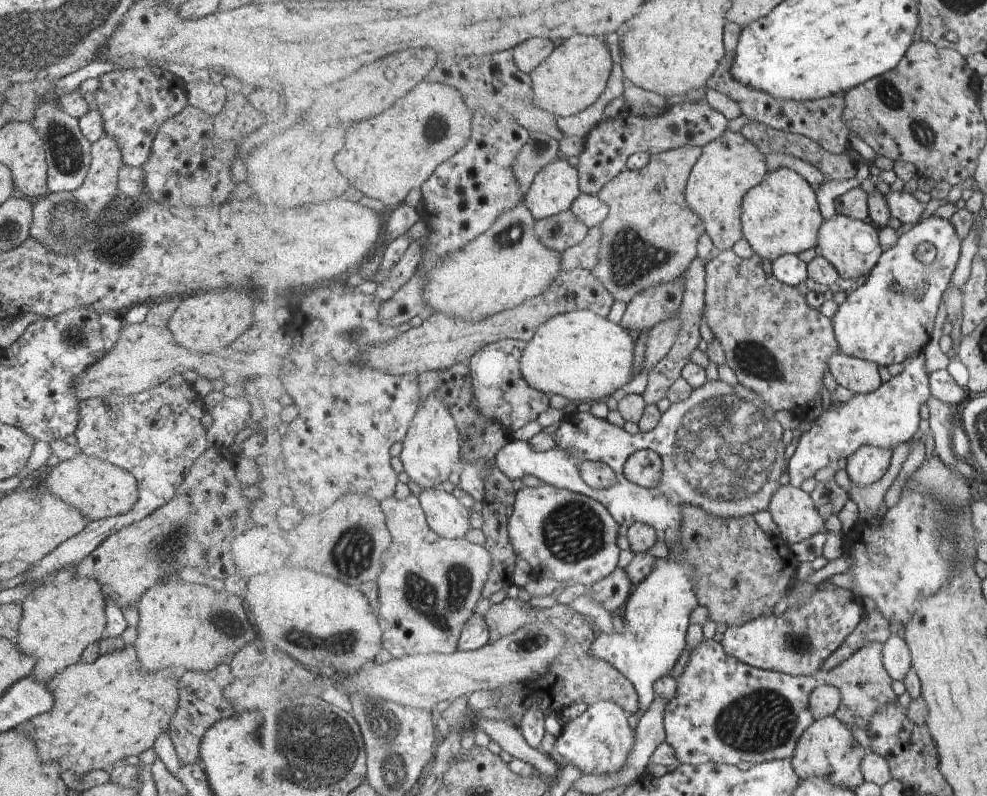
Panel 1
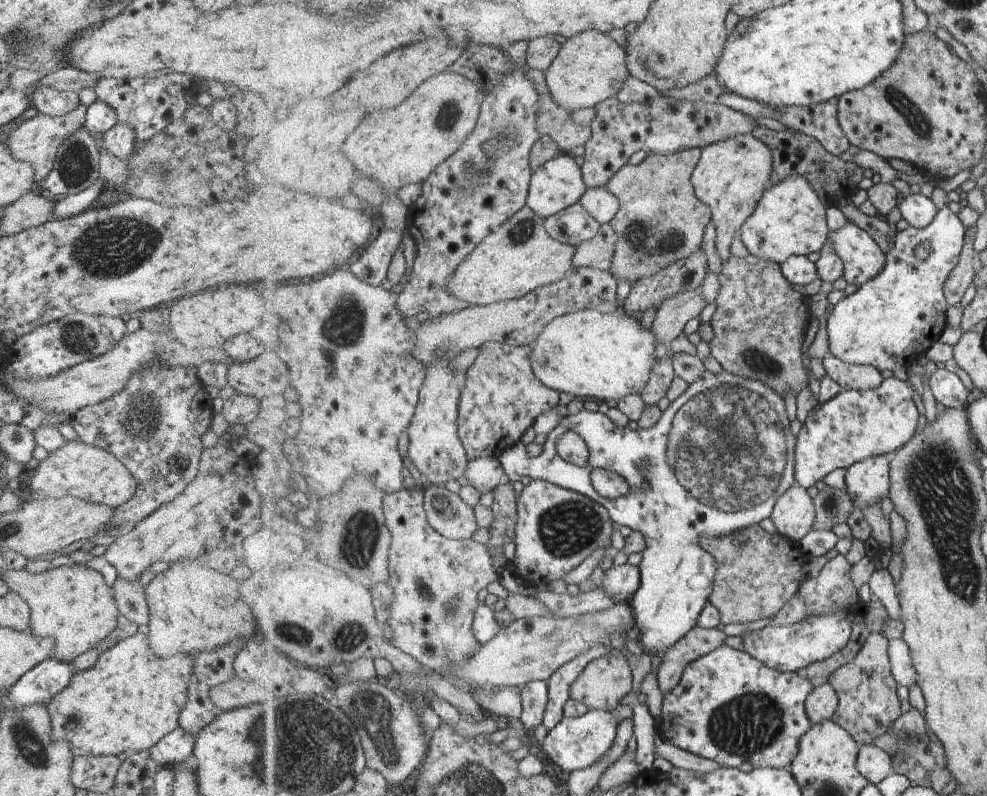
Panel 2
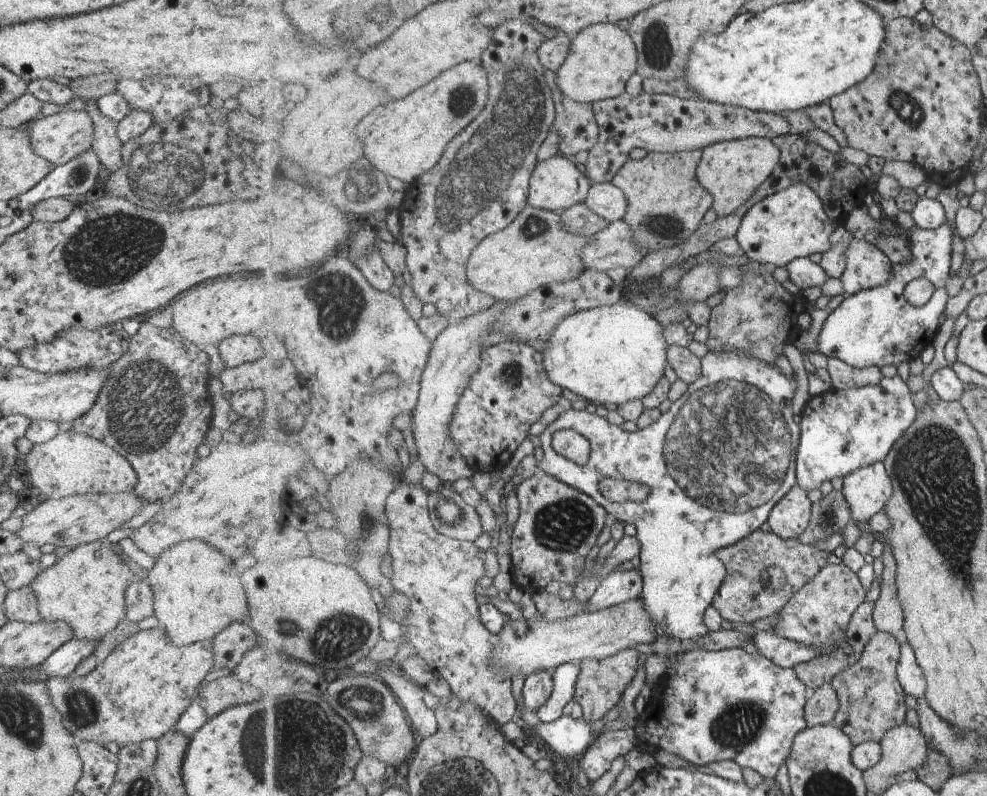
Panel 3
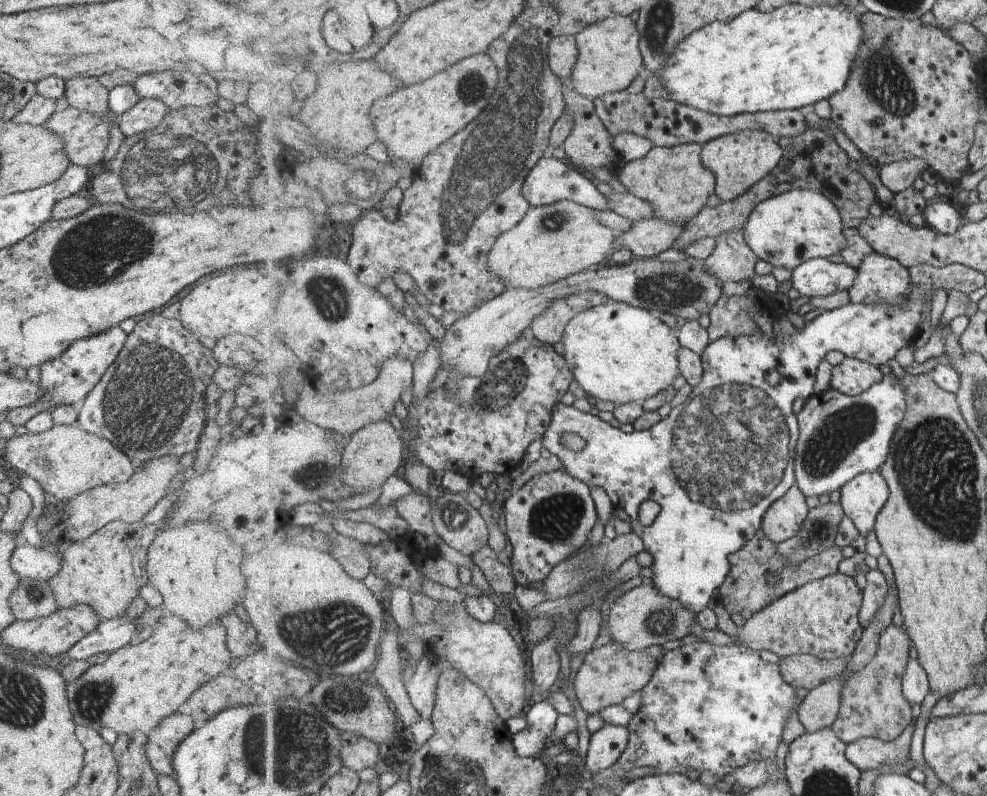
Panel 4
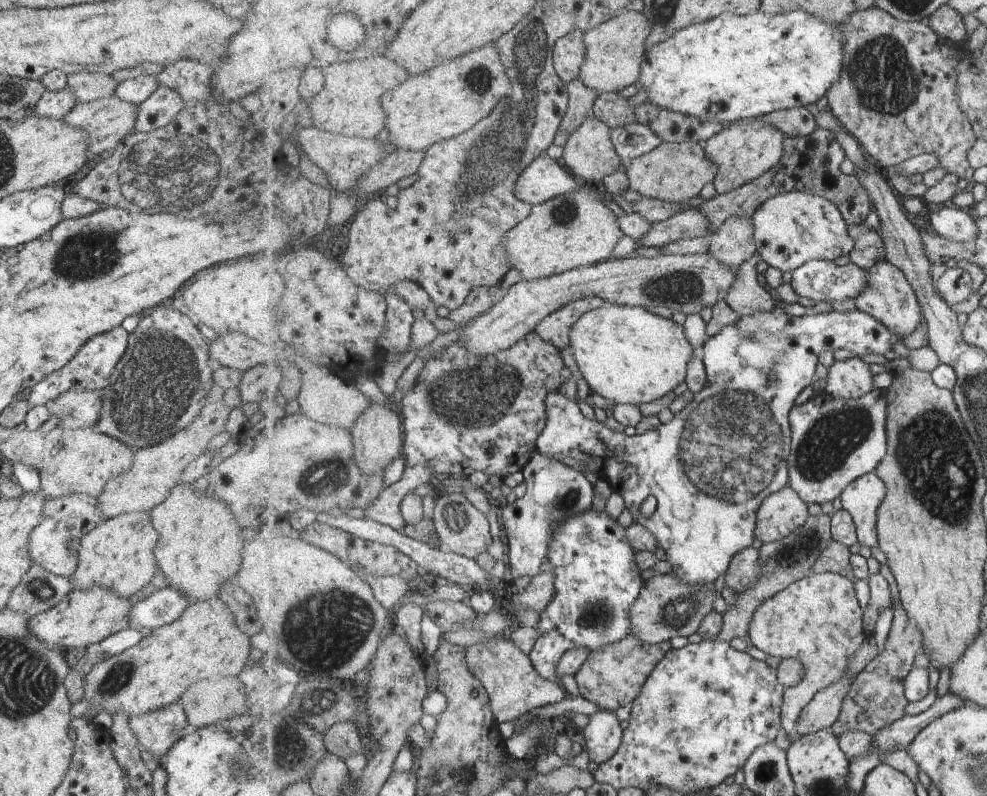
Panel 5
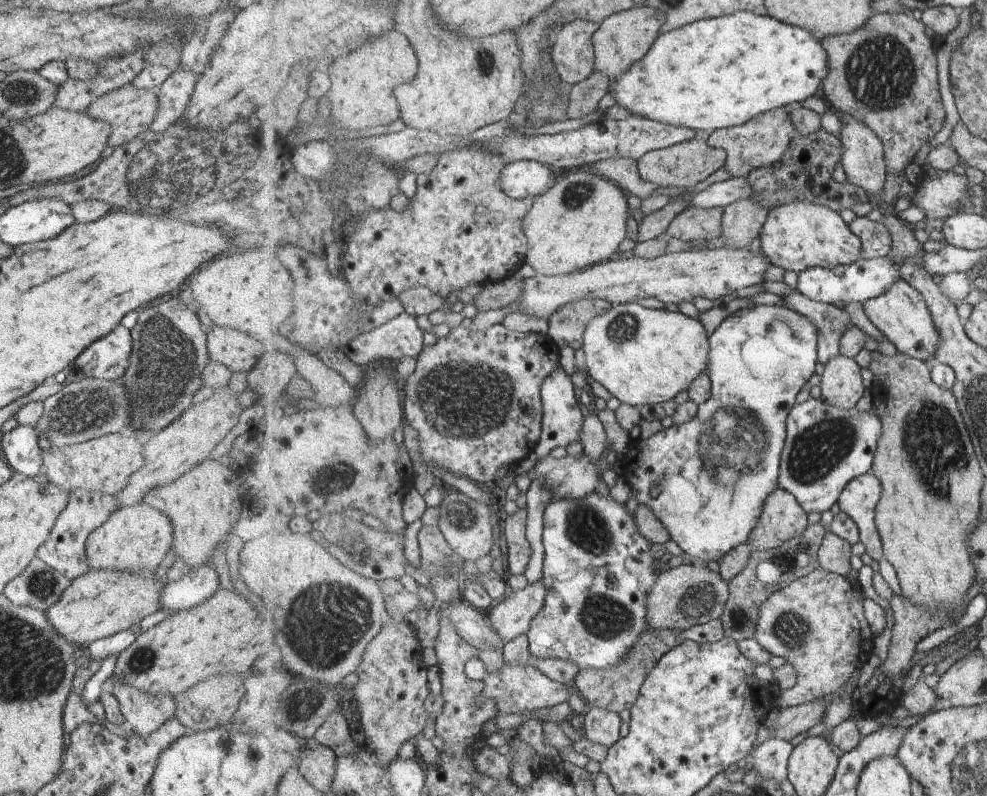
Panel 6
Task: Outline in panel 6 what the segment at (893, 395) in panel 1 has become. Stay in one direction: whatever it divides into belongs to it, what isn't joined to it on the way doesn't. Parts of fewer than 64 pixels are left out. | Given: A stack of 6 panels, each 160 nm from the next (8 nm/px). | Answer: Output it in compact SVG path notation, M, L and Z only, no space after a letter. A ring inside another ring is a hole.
M809 397L804 403L793 407L787 420L788 439L780 462L780 487L793 493L805 512L825 512L840 499L845 487L862 474L872 470L876 450L884 424L876 412L859 412L857 408L845 410L830 405L822 398Z

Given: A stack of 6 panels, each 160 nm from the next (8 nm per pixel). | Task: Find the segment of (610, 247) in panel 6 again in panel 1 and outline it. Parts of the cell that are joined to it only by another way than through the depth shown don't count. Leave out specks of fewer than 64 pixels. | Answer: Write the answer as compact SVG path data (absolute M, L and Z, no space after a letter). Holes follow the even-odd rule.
M526 203L501 215L496 223L465 248L454 252L439 266L429 273L425 273L428 283L424 292L427 304L435 313L449 313L463 319L480 321L498 312L515 308L530 298L545 292L564 271L562 254L558 250L550 249L536 231L537 219Z

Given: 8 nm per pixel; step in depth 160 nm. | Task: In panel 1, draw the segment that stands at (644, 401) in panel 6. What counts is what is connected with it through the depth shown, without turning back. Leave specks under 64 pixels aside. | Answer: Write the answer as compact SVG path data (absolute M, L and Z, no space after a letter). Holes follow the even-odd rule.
M591 309L555 315L544 322L521 357L525 379L548 395L560 394L575 404L603 401L633 380L636 335Z

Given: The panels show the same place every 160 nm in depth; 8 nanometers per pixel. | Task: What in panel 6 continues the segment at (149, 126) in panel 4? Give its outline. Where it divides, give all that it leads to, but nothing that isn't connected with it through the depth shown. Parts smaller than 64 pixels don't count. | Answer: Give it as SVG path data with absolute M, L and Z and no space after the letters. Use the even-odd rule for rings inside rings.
M175 68L157 90L158 109L149 130L160 134L182 116L192 95L195 74Z

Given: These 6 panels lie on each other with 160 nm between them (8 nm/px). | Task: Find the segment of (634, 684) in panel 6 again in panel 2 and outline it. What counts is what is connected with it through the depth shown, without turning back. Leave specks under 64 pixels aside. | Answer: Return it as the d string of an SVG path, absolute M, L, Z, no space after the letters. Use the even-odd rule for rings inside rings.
M613 648L605 656L592 660L572 684L571 699L582 702L588 706L589 711L615 712L621 700L633 690L633 674L629 667L627 656L619 649Z

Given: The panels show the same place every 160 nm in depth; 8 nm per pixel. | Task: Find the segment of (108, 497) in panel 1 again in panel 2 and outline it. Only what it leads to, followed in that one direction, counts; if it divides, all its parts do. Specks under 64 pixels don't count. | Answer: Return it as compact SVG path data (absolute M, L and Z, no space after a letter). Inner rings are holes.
M78 438L75 441L65 441L55 450L48 451L46 458L33 465L34 472L29 478L27 490L31 496L52 499L71 496L115 509L133 497L137 486L131 473L115 456L96 446L82 443Z

